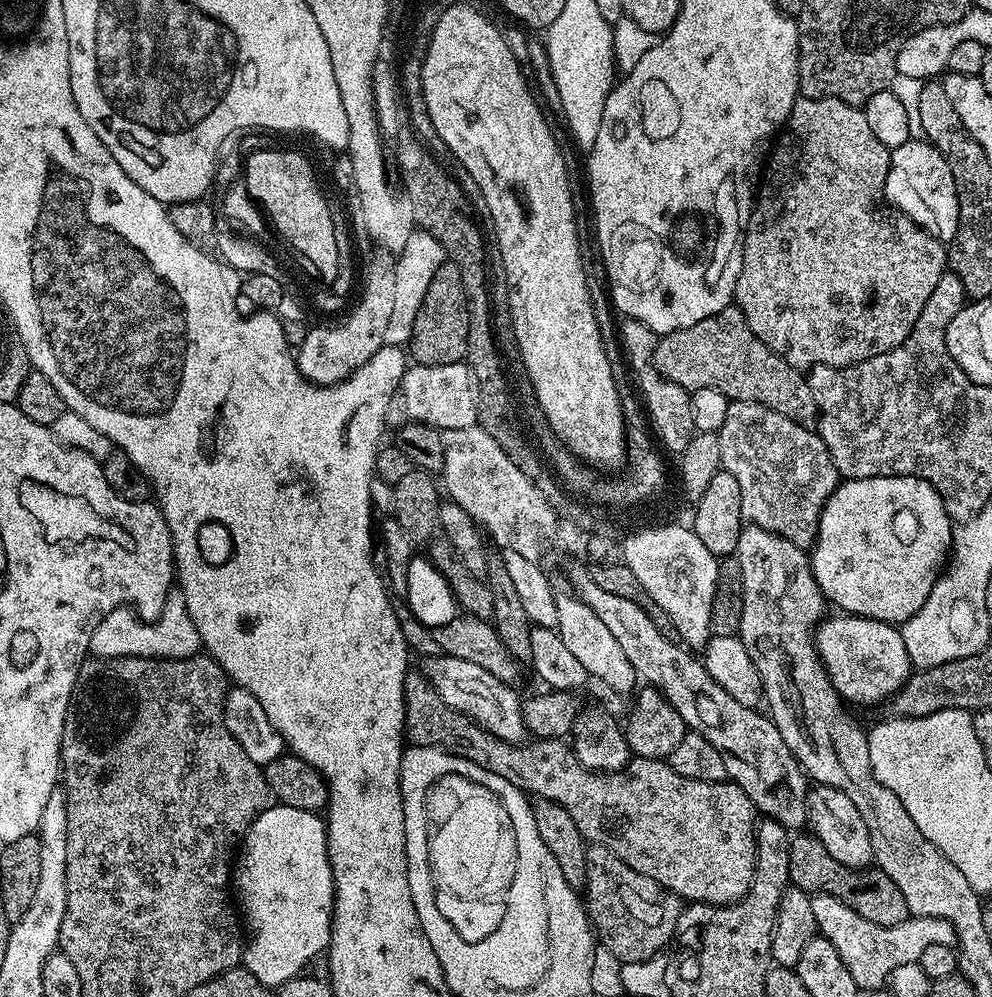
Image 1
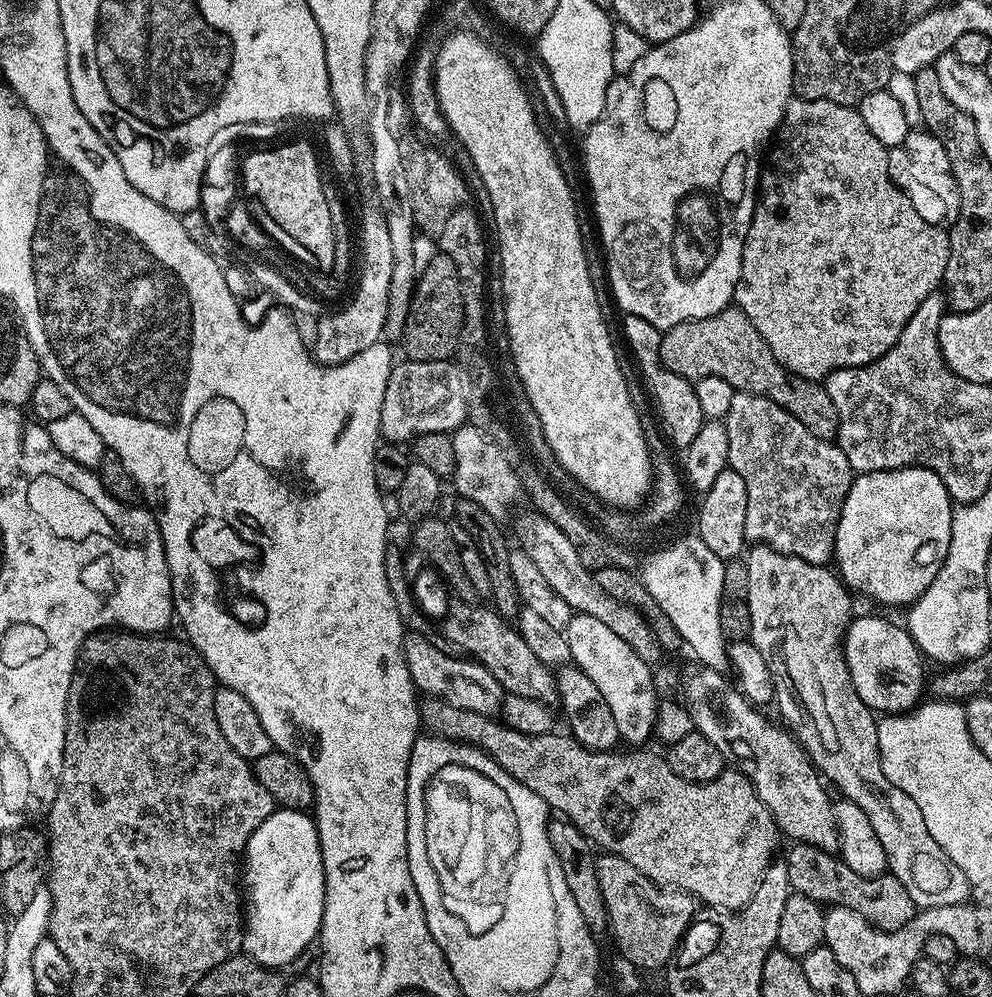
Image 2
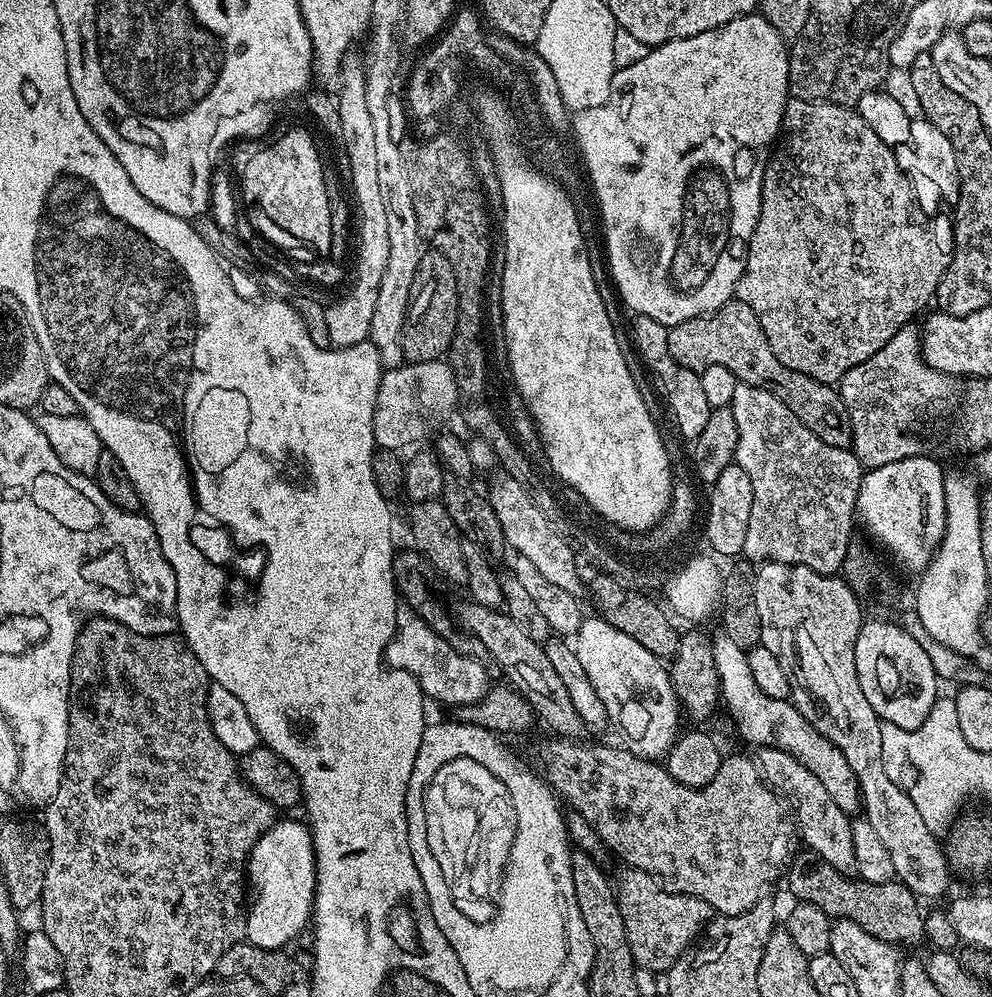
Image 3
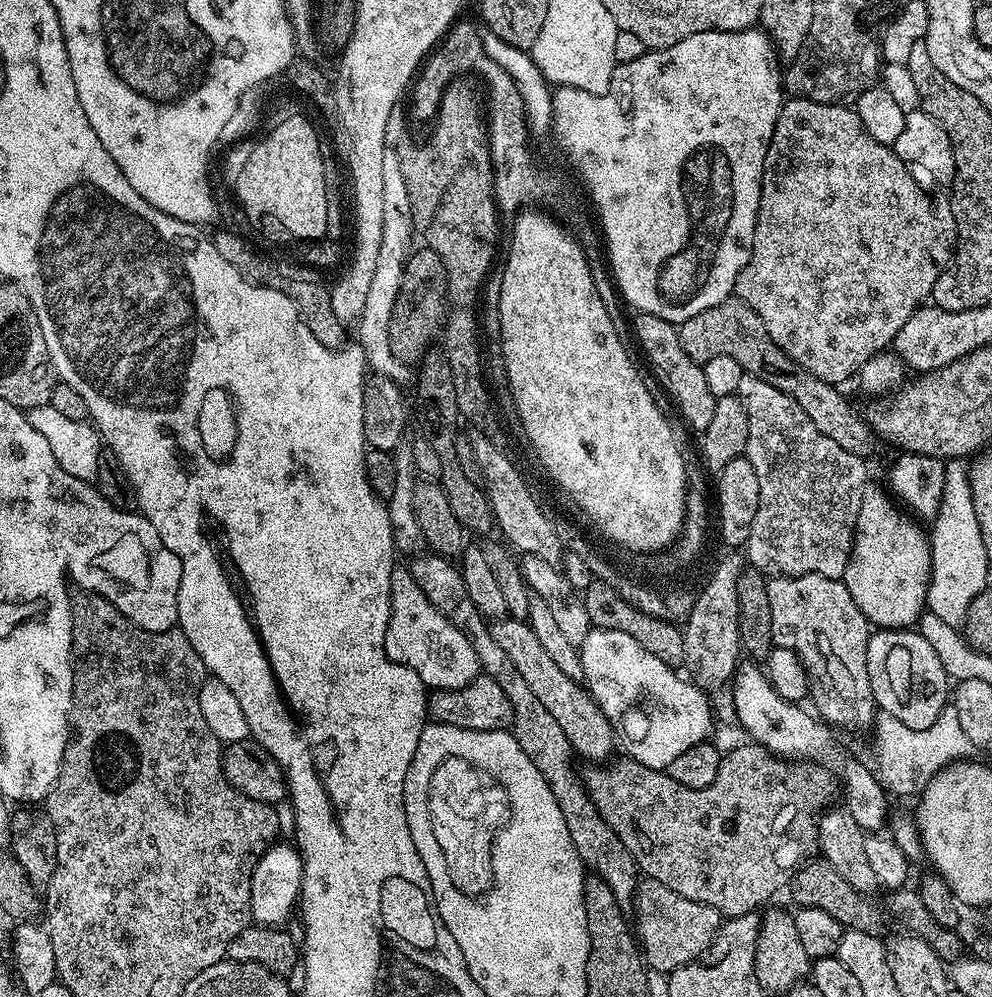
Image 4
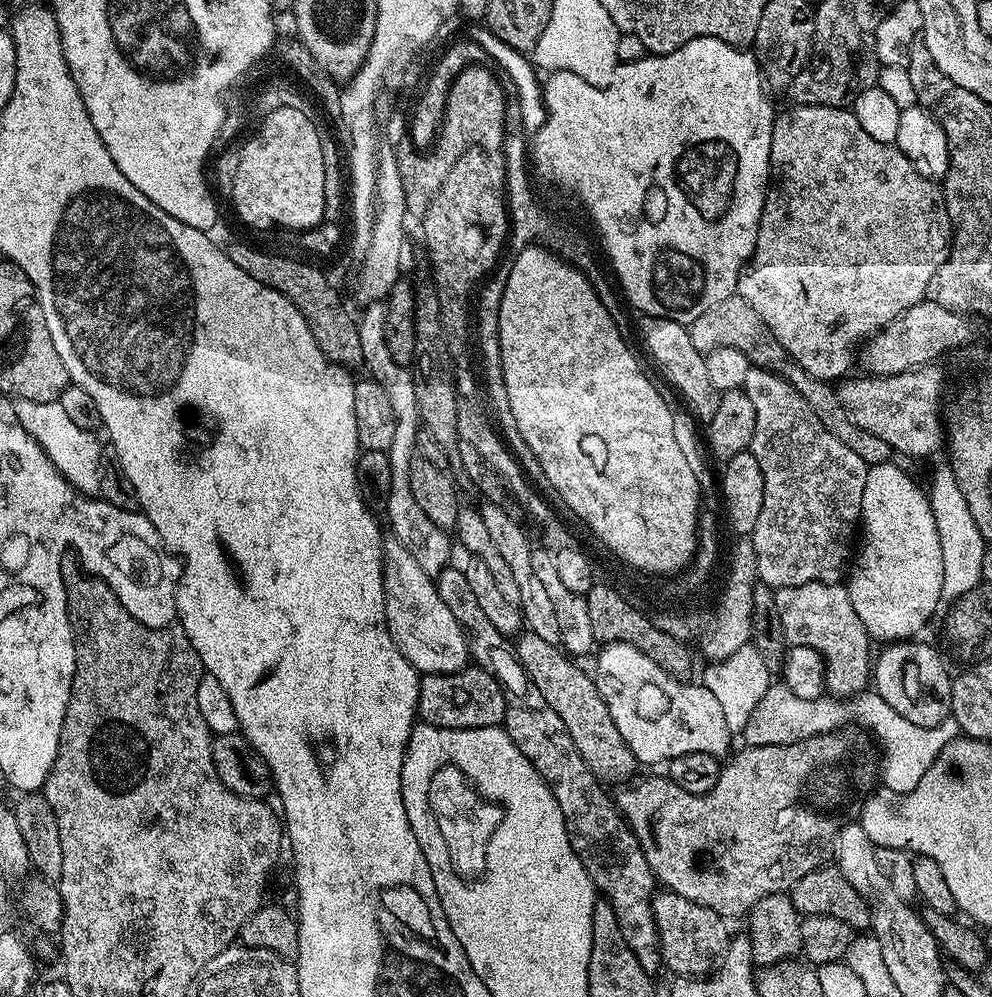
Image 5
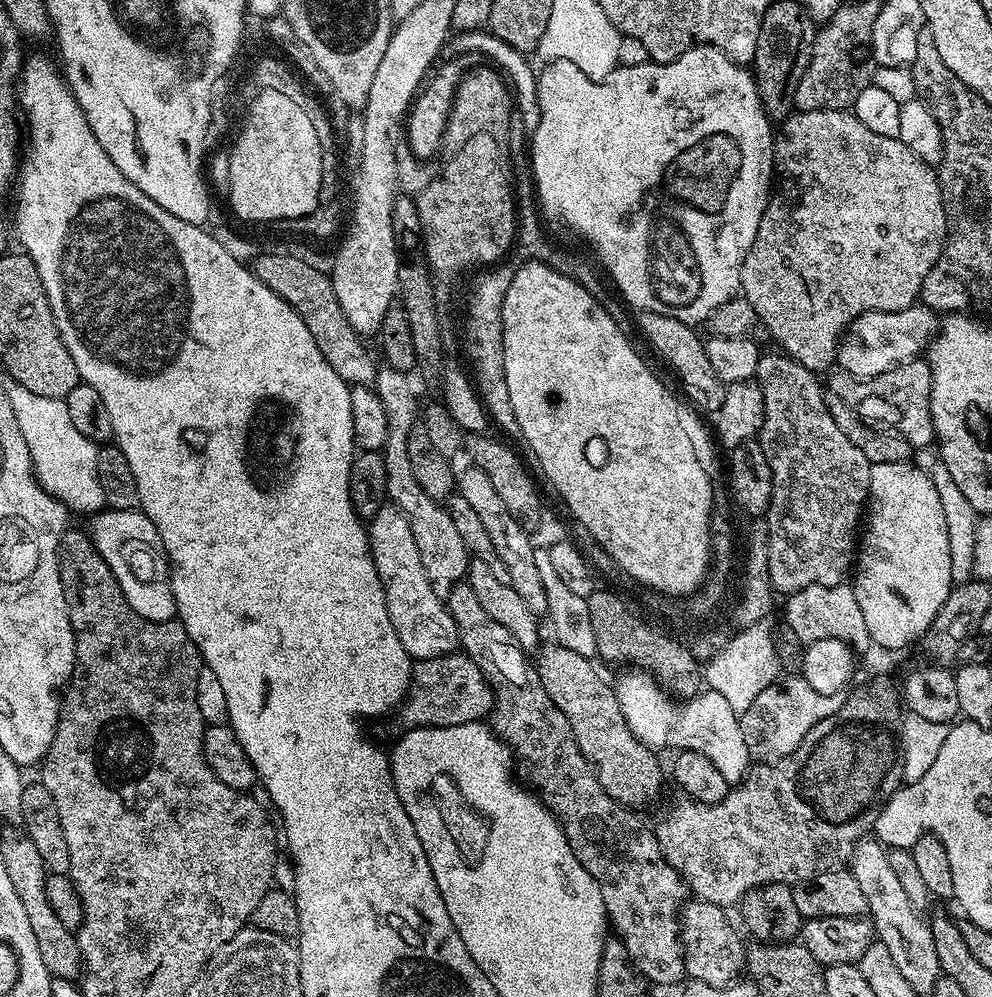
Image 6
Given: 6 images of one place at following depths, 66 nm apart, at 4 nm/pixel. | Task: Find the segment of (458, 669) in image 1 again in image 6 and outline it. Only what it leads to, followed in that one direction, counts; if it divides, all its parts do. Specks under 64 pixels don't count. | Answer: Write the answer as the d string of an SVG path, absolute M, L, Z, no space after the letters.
M385 506L378 510L376 517L370 521L370 543L372 545L372 561L384 587L386 610L390 614L390 622L394 622L394 630L413 661L448 656L457 651L460 635L456 629L454 618L448 612L447 603L432 589L430 578L426 578L426 570L422 566L422 558L418 554L418 542L414 542L410 522L399 508Z

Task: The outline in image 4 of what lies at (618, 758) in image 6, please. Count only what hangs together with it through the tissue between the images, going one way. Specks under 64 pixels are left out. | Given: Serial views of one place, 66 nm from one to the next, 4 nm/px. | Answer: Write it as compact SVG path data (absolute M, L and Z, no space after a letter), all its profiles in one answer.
M501 618L491 625L490 631L499 653L530 687L538 702L541 702L542 706L545 706L546 710L553 715L554 720L558 722L558 726L566 734L572 746L573 753L592 760L588 762L607 761L613 755L611 752L614 729L609 724L606 714L602 714L601 708L597 706L591 693L583 685L568 678L551 661L542 642L539 641L537 634L527 621Z

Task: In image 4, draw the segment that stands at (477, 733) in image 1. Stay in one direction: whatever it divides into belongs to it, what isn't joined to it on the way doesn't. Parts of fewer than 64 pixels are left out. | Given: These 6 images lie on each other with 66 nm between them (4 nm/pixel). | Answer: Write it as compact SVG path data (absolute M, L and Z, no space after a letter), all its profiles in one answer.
M755 742L747 743L738 745L733 752L725 751L723 753L714 782L710 782L710 786L706 786L702 790L694 790L690 786L682 786L682 782L674 782L674 778L670 778L667 771L651 768L650 766L642 766L642 762L631 758L623 758L624 760L613 759L611 762L604 762L599 766L589 767L592 769L589 770L588 776L586 775L588 794L592 797L598 814L610 825L614 830L614 834L618 834L622 846L626 846L626 850L630 850L630 854L636 859L637 869L647 879L662 882L662 886L674 890L682 898L690 898L694 902L702 902L703 904L714 906L728 918L741 916L747 912L756 912L759 909L759 904L765 903L764 905L767 905L769 903L767 900L775 892L780 892L783 888L785 891L791 885L792 877L800 871L805 861L811 857L808 855L812 851L814 853L817 851L818 817L822 812L820 803L824 800L823 784L830 780L829 773L825 769L819 768L817 764L789 762L784 758L773 756L760 744Z

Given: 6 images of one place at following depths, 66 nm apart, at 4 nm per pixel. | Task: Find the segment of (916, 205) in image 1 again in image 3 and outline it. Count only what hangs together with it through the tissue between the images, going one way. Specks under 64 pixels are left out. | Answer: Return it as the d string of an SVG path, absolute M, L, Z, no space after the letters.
M923 118L913 119L910 138L905 144L895 145L894 151L898 166L908 175L908 181L916 192L916 200L923 212L939 213L940 203L955 205L960 193L958 162L954 158L954 146L950 146L950 138L946 138L938 126Z

